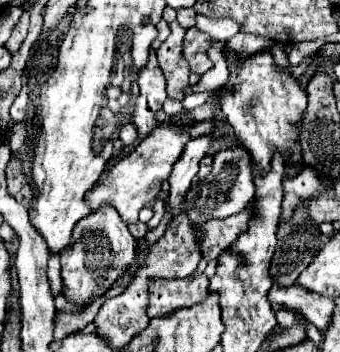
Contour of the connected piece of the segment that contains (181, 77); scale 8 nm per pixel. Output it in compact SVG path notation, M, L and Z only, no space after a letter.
M171 22L169 28L171 28L171 36L159 46L157 60L167 80L167 94L171 98L181 100L183 88L189 84L189 64L181 60L185 28L181 28L179 22Z

